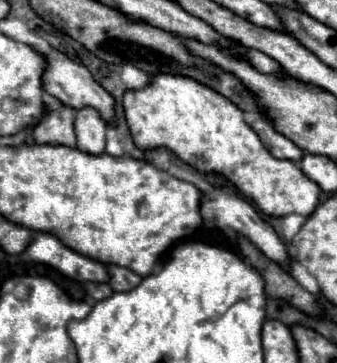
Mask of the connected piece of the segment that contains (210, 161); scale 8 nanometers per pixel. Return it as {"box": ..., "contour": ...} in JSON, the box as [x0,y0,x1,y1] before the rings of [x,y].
{"box":[124,74,318,216],"contour":[[[172,74],[154,76],[146,88],[124,94],[124,114],[140,150],[168,148],[198,172],[214,170],[224,174],[226,180],[268,216],[310,216],[318,206],[318,184],[306,178],[298,164],[274,158],[262,146],[258,134],[246,124],[244,112],[238,106],[192,78]]]}

